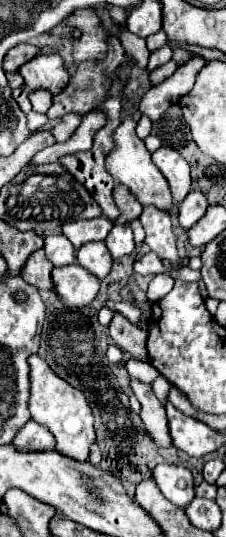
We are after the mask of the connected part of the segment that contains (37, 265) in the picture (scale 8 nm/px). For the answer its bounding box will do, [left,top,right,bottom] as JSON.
[19,249,53,289]

